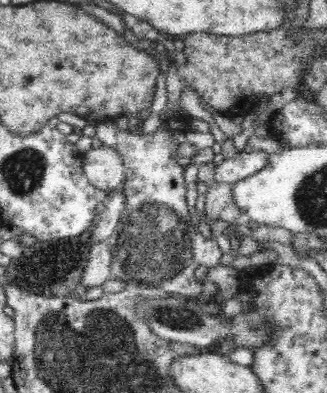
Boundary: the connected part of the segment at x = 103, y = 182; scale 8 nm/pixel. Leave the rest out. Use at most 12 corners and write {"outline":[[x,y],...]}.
{"outline":[[100,146],[82,155],[82,171],[102,192],[125,181],[117,148]]}

